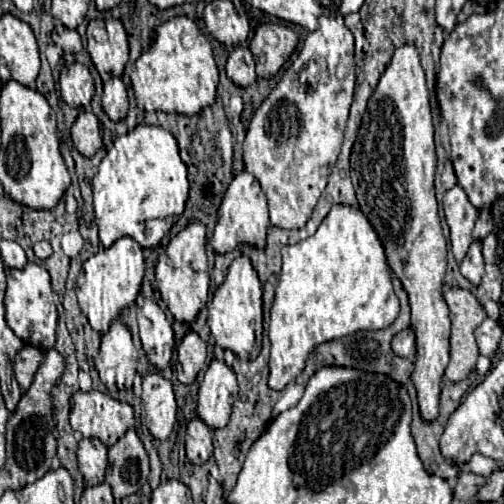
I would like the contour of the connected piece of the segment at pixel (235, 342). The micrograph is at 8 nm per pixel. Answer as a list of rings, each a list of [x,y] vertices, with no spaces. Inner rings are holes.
[[[239,256],[229,266],[225,282],[215,292],[211,306],[209,306],[207,322],[211,328],[211,336],[215,338],[215,344],[225,350],[235,352],[235,356],[241,360],[255,360],[261,350],[261,332],[263,332],[261,296],[263,296],[263,286],[255,268],[251,266],[247,256]],[[253,348],[255,348],[255,354],[251,354]]]

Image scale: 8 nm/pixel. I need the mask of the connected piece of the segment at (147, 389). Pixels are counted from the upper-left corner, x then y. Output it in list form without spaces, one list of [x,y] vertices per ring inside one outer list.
[[[159,372],[143,376],[143,408],[145,426],[157,440],[167,440],[175,426],[175,396],[173,386]]]

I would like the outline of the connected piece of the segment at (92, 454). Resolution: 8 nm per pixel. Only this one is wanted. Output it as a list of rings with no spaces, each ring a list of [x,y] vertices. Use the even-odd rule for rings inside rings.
[[[83,438],[77,450],[79,470],[89,486],[103,484],[107,470],[107,446],[97,438]]]

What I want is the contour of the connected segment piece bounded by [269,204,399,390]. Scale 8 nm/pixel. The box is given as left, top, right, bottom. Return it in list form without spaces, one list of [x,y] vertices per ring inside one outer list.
[[[335,204],[313,236],[299,244],[285,246],[281,250],[281,256],[283,270],[279,276],[279,286],[275,290],[275,300],[269,318],[269,340],[271,340],[269,386],[273,390],[283,390],[291,380],[299,376],[299,372],[305,368],[307,356],[315,350],[317,344],[335,340],[355,330],[387,328],[395,322],[399,314],[399,298],[393,290],[391,268],[385,260],[385,248],[375,228],[369,224],[367,216],[357,206]]]

